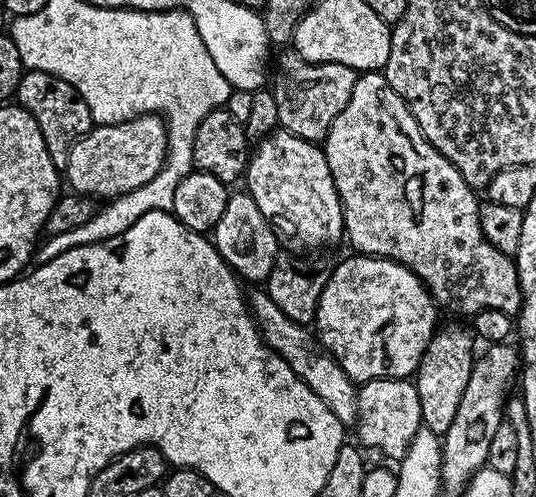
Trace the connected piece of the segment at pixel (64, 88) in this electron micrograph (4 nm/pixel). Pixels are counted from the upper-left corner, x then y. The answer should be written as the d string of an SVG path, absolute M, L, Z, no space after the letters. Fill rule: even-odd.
M26 70L16 91L16 102L34 117L36 124L40 124L40 136L44 136L44 145L48 148L48 156L52 156L52 164L59 172L65 171L72 148L95 125L94 117L90 115L88 104L84 104L80 92L76 92L68 80L60 80L60 76Z

